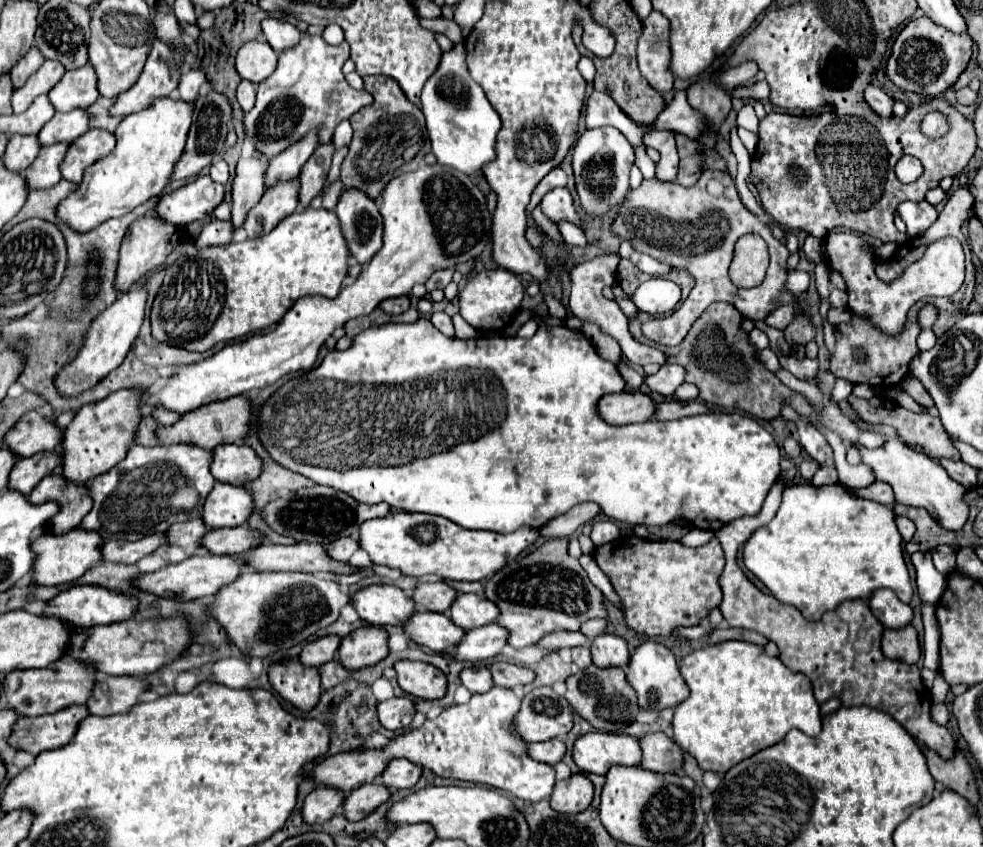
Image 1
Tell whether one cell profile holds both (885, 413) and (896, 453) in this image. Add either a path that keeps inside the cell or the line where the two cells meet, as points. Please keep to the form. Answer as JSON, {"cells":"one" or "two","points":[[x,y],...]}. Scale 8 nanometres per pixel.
{"cells":"two","points":[[858,411],[859,415],[867,423],[885,424],[894,427],[900,438],[907,445],[911,445]]}

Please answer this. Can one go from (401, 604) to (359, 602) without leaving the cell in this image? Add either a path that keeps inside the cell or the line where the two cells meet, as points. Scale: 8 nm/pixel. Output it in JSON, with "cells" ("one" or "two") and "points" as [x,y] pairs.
{"cells":"one","points":[[380,604]]}

